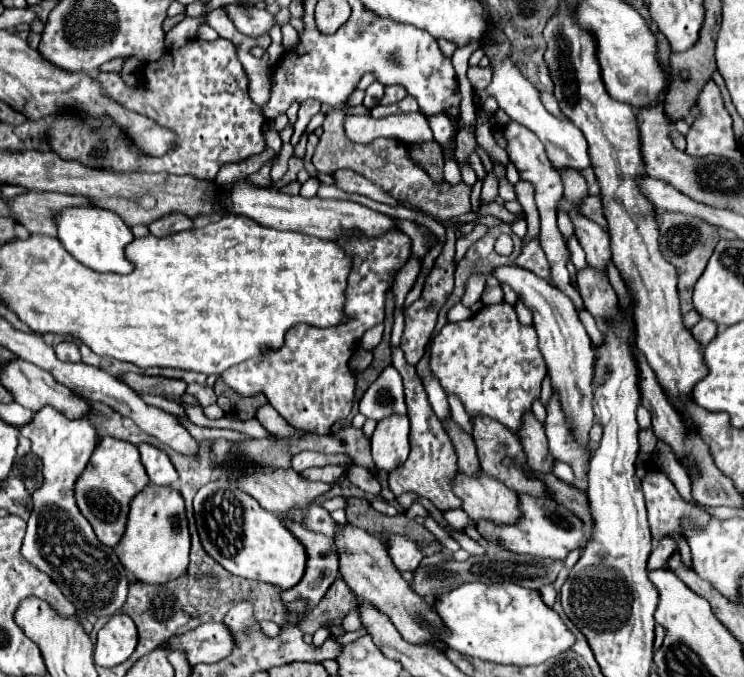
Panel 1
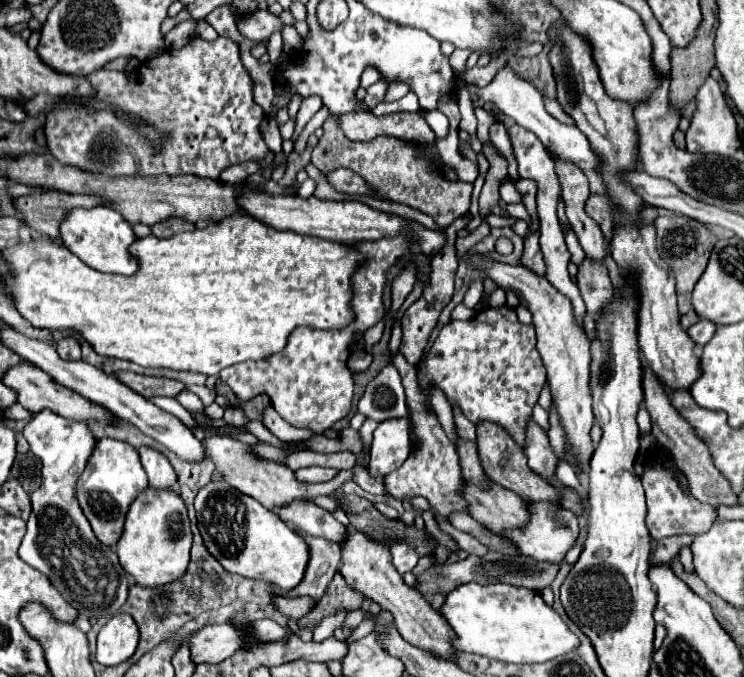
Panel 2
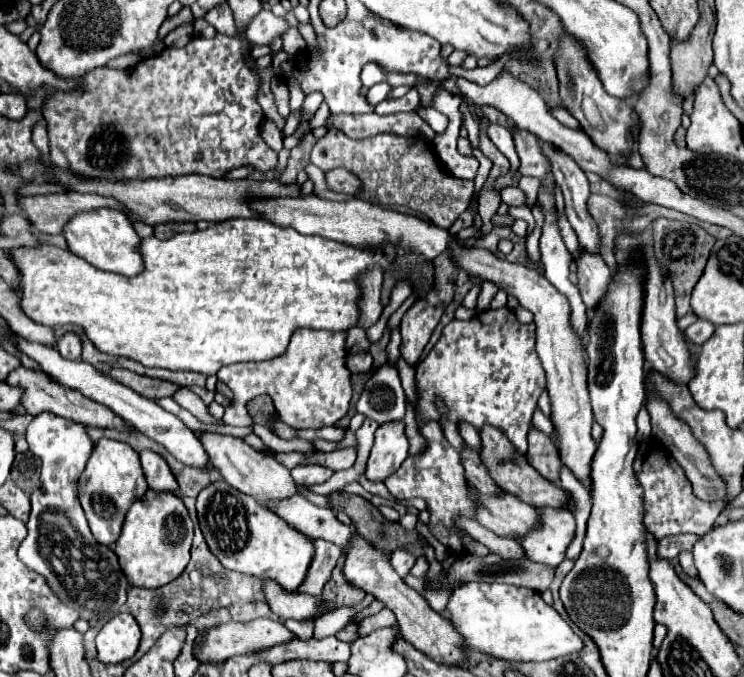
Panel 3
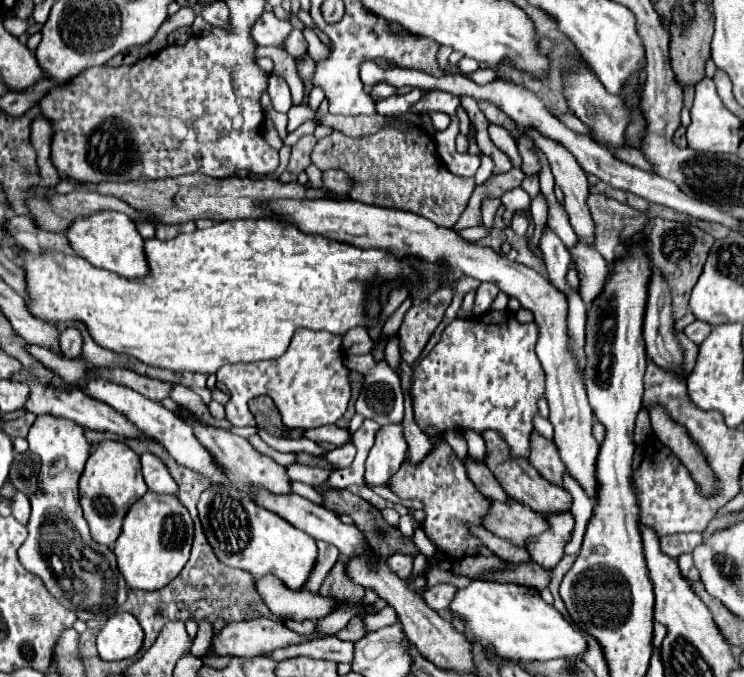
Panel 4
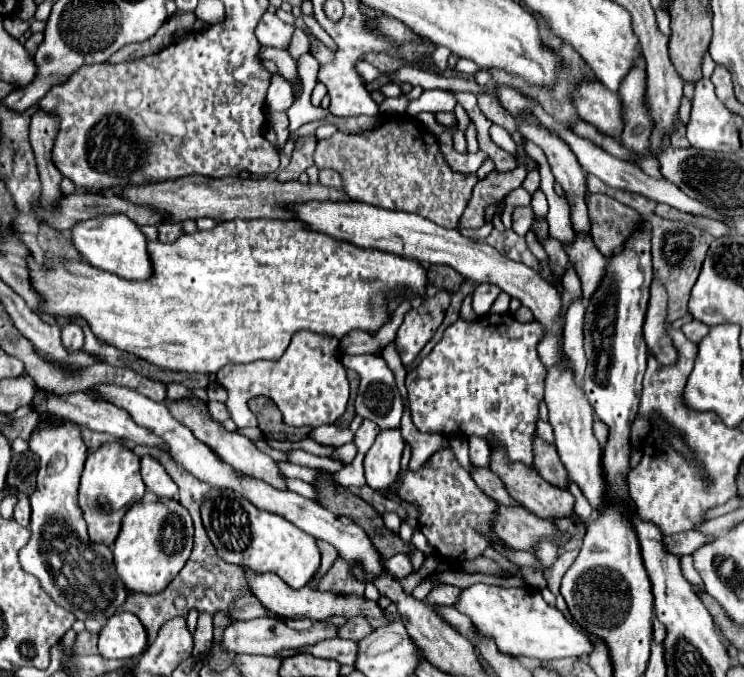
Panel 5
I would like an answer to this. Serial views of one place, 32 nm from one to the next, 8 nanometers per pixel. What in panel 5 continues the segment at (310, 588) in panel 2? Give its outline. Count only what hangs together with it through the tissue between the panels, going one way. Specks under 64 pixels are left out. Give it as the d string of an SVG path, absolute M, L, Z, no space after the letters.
M318 542L318 548L320 548L320 556L322 556L322 560L320 560L320 570L316 572L316 578L312 580L312 584L308 584L310 588L316 588L318 586L318 582L320 582L320 578L330 570L330 566L332 566L332 562L338 558L338 550L334 548L334 546L330 546L330 544L326 544L326 542Z

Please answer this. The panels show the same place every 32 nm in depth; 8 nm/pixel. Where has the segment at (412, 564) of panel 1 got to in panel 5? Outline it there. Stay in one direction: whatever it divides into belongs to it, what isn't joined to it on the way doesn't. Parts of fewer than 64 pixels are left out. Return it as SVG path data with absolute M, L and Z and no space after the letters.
M396 554L396 556L388 558L384 564L386 564L386 568L388 568L396 578L406 578L406 576L410 576L410 574L414 572L412 562L410 562L410 556L406 556L406 554Z

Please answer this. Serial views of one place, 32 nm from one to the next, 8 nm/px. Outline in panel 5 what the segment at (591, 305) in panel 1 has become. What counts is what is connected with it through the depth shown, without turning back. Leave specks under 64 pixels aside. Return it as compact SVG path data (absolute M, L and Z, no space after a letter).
M576 234L576 240L572 244L566 244L566 252L582 282L582 298L588 300L596 292L596 286L600 286L606 258L598 252L592 238L584 238L584 234Z

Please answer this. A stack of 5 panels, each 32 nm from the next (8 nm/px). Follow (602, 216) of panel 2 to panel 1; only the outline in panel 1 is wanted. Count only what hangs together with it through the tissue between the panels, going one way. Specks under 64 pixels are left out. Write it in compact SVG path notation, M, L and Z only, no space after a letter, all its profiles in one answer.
M586 196L586 198L582 198L582 202L580 202L580 212L586 214L586 218L598 222L602 228L606 228L604 210L602 210L602 204L600 204L600 198L598 198L598 196Z

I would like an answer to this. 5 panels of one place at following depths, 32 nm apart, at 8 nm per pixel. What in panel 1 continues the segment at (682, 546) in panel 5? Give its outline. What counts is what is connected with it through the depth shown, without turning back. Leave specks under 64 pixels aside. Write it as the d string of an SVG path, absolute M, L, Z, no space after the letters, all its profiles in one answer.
M662 538L658 540L658 544L654 546L652 554L650 554L650 560L648 560L648 570L658 570L658 568L664 568L668 558L672 556L672 552L676 550L676 542L670 540L670 538Z

